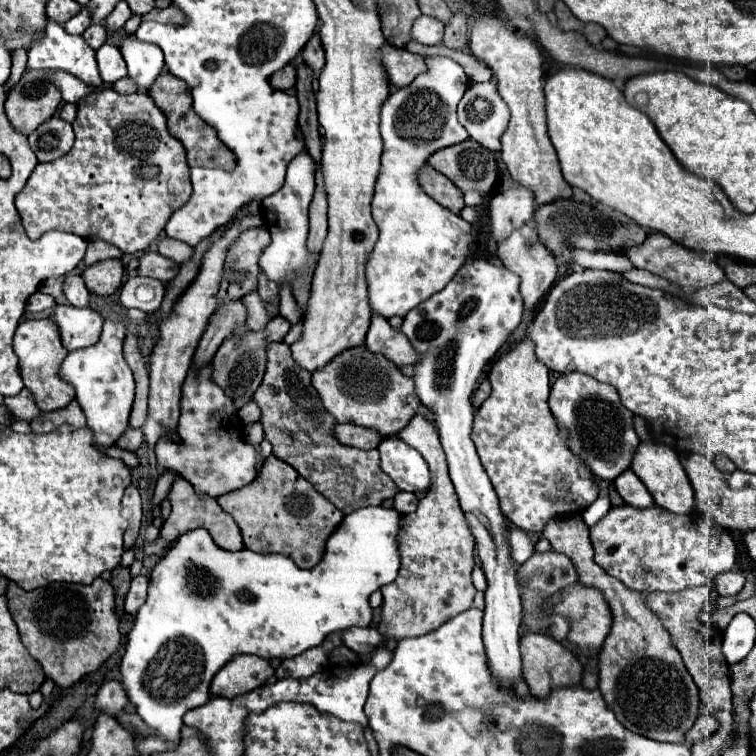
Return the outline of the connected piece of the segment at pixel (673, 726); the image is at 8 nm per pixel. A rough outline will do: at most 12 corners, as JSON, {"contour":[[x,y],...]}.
{"contour":[[579,514],[543,536],[601,590],[599,690],[617,720],[685,744],[699,688],[639,592],[595,564]]}

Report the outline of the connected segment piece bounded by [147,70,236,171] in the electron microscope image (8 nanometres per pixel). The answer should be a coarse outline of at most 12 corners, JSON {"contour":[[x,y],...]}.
{"contour":[[161,72],[147,90],[185,146],[189,166],[236,157],[193,110],[185,82]]}

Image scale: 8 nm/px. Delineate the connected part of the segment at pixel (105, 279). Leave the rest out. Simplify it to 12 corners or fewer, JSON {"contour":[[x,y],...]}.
{"contour":[[103,260],[81,276],[89,292],[111,296],[121,288],[121,260]]}

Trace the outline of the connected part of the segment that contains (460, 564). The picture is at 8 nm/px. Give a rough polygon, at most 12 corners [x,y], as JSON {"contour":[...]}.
{"contour":[[437,430],[401,434],[431,486],[403,516],[381,588],[383,638],[433,632],[473,604],[475,542]]}

